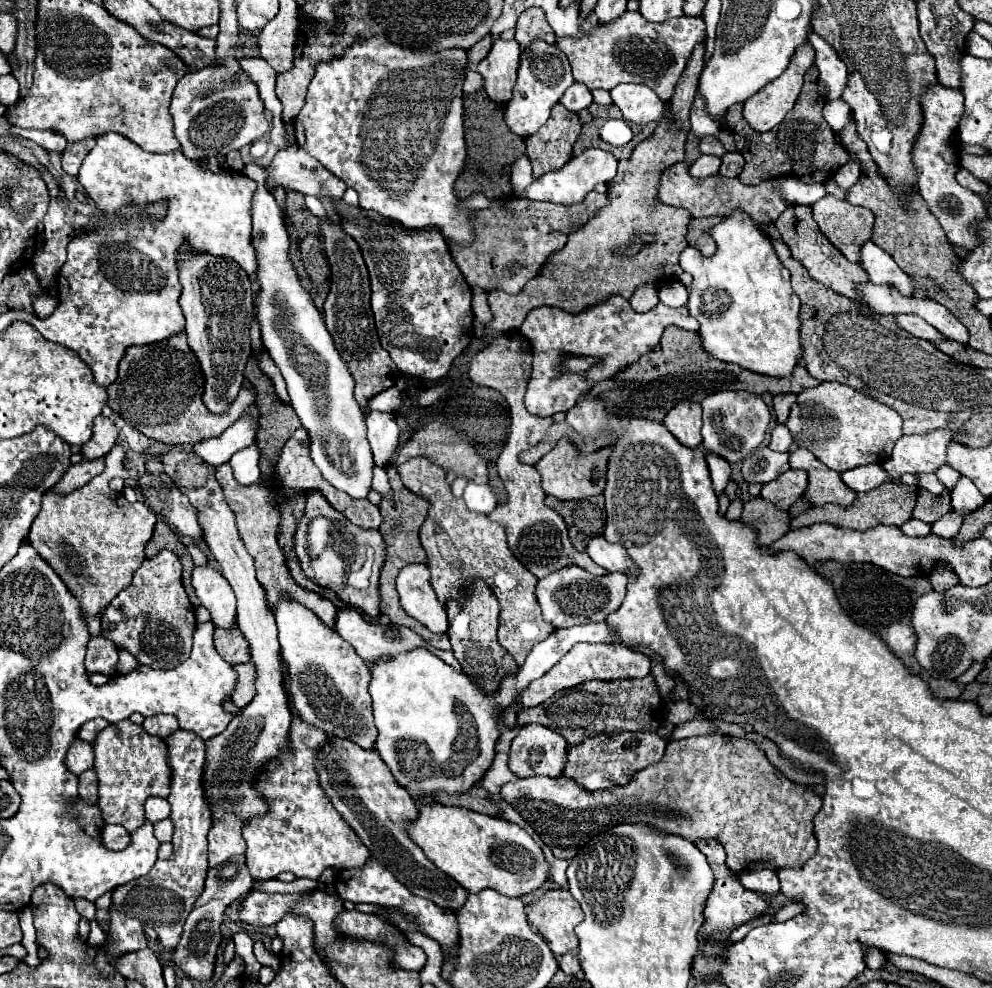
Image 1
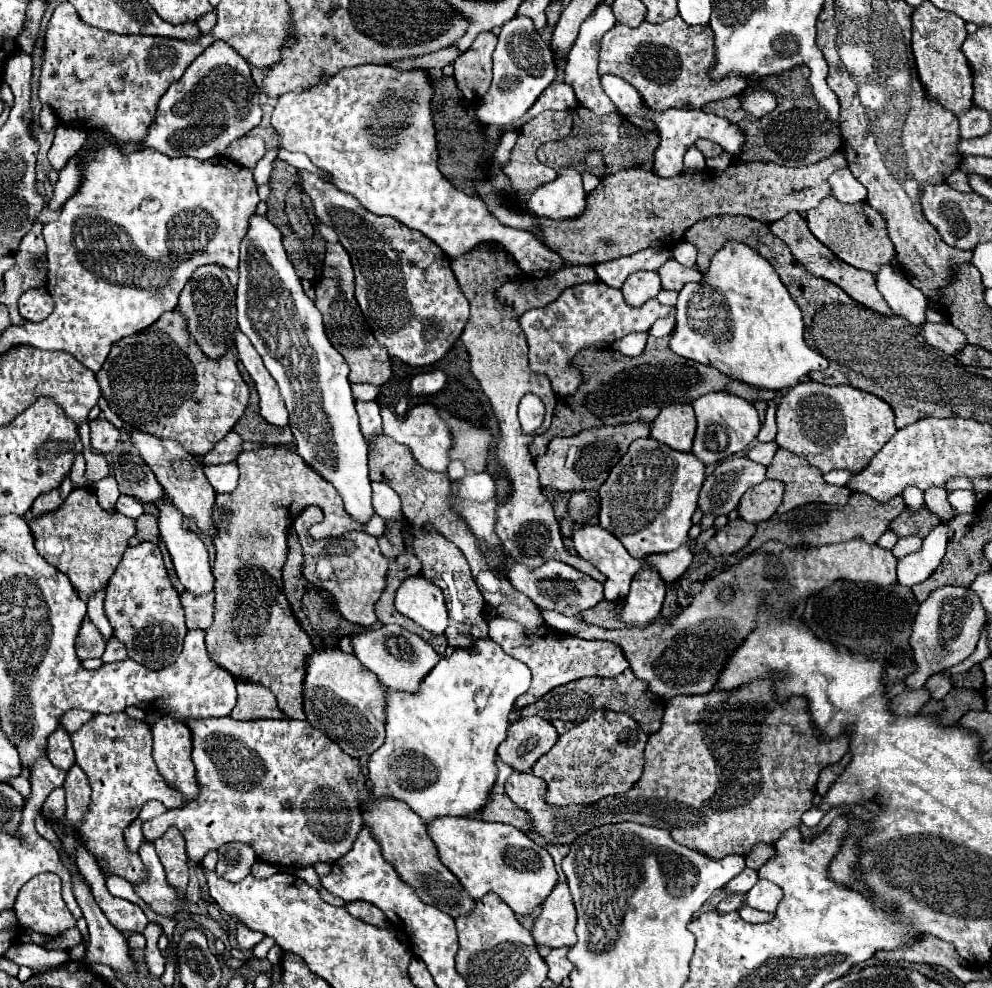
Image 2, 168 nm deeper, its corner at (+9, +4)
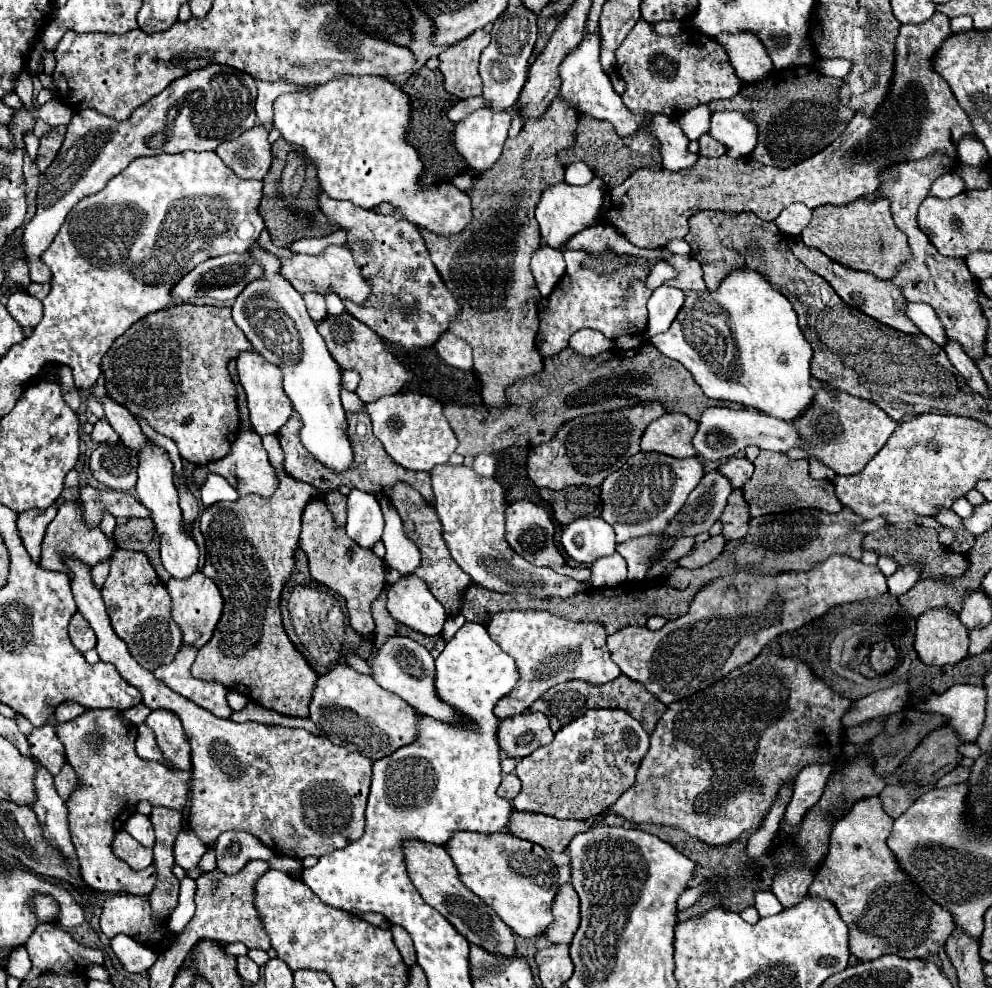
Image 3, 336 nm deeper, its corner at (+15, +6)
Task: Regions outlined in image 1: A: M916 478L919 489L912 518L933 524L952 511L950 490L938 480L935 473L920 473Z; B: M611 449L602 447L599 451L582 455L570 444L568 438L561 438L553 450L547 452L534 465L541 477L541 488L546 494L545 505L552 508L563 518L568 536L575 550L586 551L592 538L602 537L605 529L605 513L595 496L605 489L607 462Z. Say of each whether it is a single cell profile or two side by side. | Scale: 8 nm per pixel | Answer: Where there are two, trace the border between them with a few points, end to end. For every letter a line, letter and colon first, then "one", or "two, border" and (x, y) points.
A: two, border (946, 487), (940, 493), (933, 493), (924, 487), (919, 488)
B: two, border (546, 495), (553, 495), (563, 500), (593, 497)

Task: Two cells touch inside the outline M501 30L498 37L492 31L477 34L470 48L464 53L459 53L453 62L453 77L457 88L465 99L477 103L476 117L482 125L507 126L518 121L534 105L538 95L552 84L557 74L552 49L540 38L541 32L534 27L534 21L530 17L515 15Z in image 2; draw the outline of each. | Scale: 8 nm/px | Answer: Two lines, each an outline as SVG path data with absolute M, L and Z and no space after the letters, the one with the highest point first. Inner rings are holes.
M515 15L501 30L492 55L490 86L476 104L476 117L482 125L507 126L518 121L534 105L538 95L552 84L557 74L552 49L540 38L541 32L534 27L530 17Z
M492 31L477 34L470 48L459 53L453 62L453 77L457 88L468 101L478 102L486 94L491 83L492 55L498 38Z

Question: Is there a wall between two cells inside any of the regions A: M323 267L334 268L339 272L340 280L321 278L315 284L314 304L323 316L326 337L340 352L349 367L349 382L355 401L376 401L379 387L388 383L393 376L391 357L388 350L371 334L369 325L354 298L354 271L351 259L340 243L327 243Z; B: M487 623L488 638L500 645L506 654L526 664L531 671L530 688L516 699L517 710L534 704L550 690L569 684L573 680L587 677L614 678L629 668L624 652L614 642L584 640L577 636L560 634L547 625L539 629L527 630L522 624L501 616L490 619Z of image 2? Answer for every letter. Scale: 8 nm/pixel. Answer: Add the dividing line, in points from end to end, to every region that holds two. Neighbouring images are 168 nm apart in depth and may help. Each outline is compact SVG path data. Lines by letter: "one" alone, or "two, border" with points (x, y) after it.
A: two, border (351, 383), (364, 382), (378, 387)
B: one

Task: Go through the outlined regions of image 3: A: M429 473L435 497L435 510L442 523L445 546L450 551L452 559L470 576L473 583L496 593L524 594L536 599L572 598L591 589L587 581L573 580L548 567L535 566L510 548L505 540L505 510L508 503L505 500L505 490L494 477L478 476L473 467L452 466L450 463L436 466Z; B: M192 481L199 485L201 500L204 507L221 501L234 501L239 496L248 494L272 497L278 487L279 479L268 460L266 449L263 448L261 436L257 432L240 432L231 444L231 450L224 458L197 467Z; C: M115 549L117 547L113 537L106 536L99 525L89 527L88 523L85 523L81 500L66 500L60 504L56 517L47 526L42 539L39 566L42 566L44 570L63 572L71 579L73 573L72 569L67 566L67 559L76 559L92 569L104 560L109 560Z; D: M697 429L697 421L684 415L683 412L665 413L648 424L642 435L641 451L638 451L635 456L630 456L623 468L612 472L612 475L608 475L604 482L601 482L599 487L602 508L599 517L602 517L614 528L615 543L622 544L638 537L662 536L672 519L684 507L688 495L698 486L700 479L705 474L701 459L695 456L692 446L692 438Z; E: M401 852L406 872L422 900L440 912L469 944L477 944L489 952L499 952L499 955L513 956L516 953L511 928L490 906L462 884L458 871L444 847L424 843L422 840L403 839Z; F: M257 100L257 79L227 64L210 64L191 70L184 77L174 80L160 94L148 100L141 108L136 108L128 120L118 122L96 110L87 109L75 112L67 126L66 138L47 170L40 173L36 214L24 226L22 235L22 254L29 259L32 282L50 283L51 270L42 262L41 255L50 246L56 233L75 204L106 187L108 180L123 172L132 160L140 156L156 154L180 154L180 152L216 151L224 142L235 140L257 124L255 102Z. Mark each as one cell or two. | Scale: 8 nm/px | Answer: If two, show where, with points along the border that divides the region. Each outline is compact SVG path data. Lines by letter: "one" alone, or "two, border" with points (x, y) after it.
A: one
B: two, border (200, 485), (205, 475), (209, 471), (214, 471), (221, 475), (239, 495)
C: one
D: two, border (641, 451), (657, 451), (677, 458), (694, 456)
E: one
F: one

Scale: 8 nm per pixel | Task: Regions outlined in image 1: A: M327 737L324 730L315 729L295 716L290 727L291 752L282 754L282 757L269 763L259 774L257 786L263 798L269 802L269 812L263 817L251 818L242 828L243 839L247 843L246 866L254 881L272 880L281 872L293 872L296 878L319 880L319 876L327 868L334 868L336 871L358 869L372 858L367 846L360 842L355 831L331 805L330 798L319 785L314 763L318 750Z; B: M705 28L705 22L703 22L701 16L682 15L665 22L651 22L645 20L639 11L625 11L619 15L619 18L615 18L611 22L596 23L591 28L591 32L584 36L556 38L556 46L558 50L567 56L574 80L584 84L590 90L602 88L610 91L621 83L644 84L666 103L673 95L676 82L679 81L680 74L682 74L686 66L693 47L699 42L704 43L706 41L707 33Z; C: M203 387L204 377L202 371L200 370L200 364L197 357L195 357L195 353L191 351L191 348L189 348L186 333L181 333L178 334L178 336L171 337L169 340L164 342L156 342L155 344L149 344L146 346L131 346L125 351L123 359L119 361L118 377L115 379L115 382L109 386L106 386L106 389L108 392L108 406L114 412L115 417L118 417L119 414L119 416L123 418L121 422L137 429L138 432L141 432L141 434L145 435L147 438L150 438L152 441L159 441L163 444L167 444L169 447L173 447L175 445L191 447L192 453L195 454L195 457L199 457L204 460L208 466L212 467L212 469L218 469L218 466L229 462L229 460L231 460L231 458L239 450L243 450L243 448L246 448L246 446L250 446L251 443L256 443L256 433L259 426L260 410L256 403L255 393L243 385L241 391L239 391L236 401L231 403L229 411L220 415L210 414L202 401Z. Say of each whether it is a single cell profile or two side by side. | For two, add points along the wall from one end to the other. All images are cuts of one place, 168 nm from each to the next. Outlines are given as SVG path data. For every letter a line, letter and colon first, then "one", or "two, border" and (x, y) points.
A: one
B: one
C: two, border (255, 403), (221, 433), (199, 438), (189, 446)

